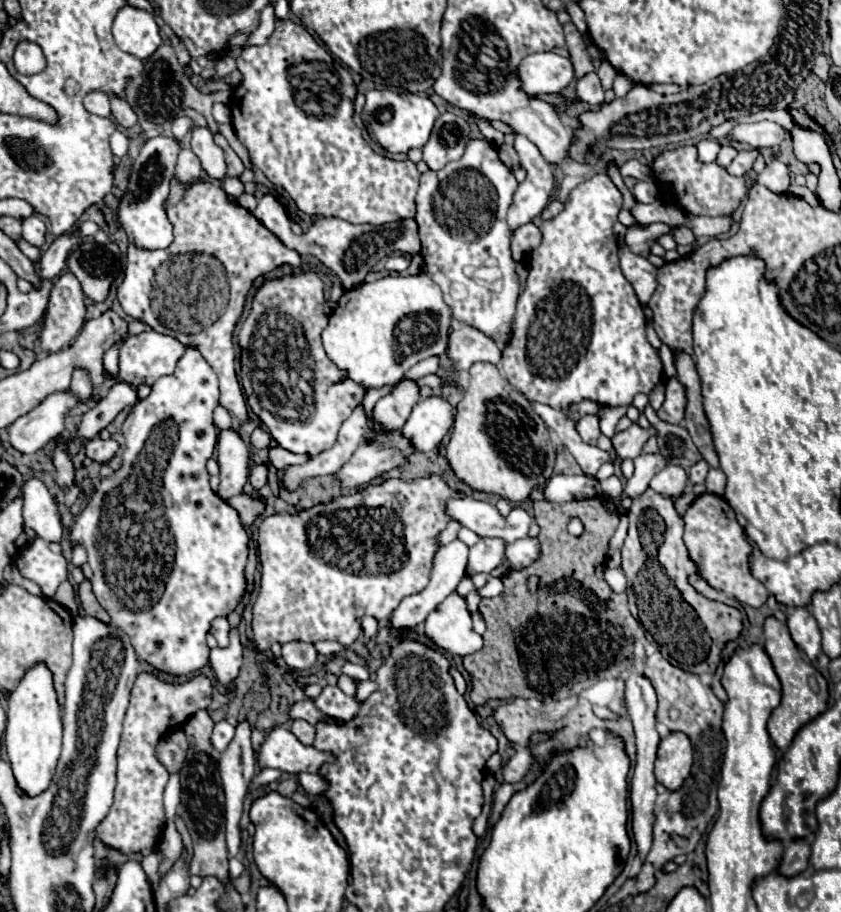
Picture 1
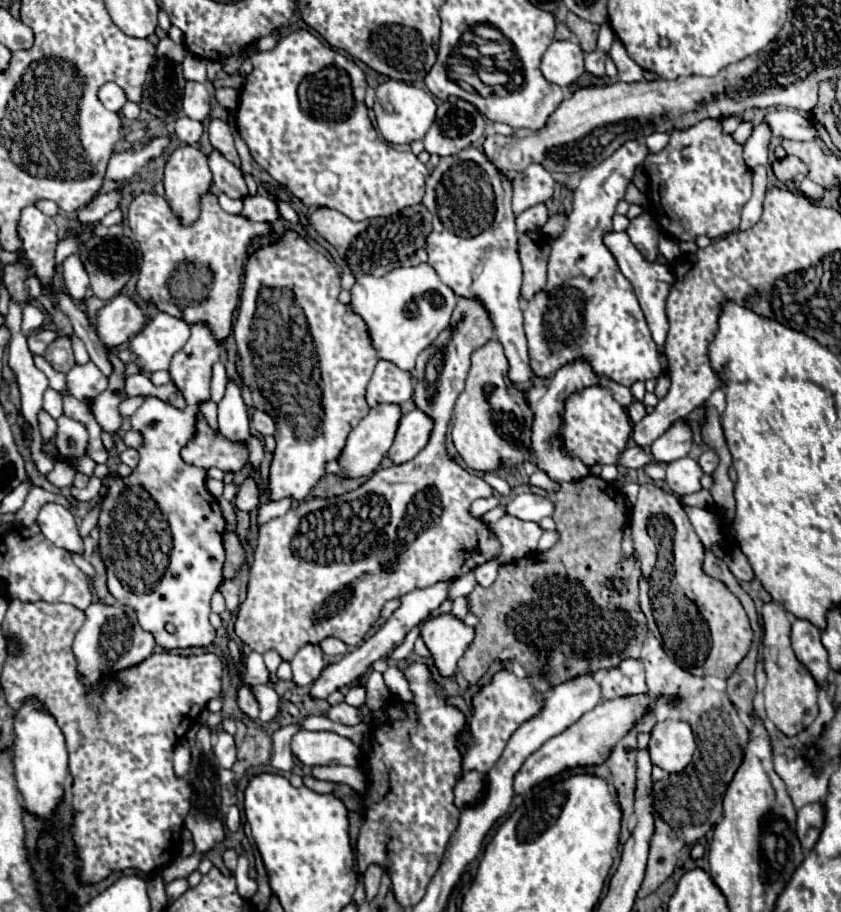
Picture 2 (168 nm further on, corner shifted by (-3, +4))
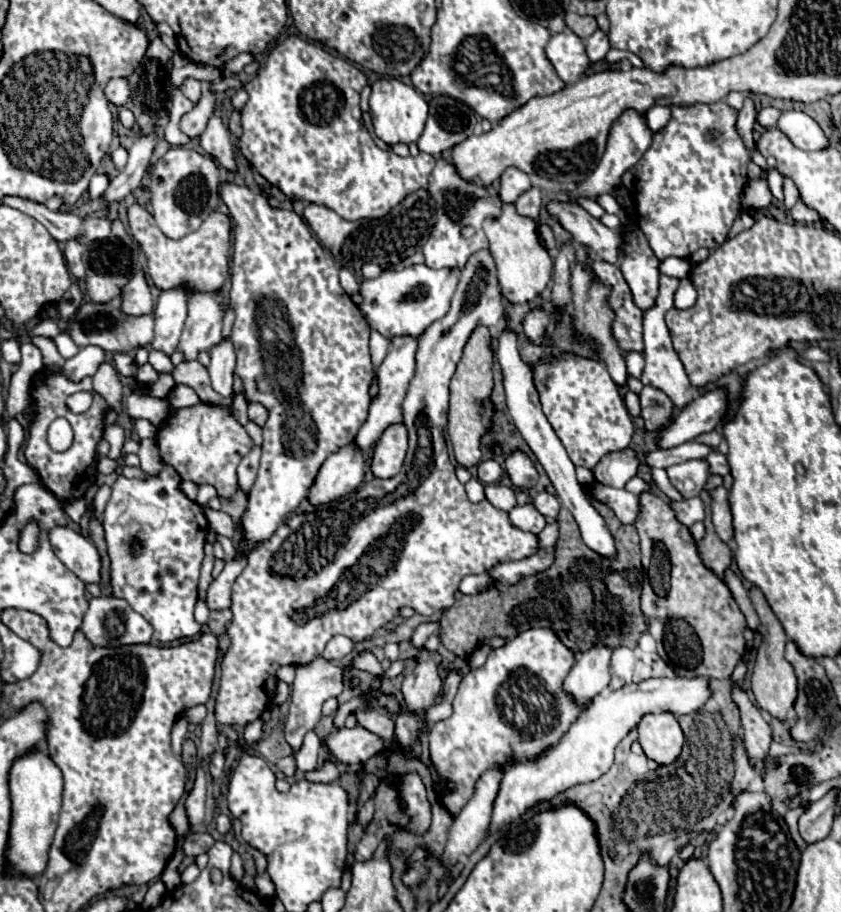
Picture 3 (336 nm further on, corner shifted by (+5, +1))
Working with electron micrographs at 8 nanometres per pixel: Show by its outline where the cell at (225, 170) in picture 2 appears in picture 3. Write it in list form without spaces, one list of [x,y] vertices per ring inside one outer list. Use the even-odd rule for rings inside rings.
[[[223,184],[221,198],[235,226],[231,266],[231,306],[237,314],[231,330],[237,352],[235,372],[245,382],[247,398],[251,402],[261,402],[269,410],[269,420],[263,426],[261,466],[241,520],[243,538],[235,554],[237,560],[273,536],[287,514],[307,498],[325,458],[353,442],[367,418],[373,366],[369,356],[369,324],[365,324],[359,308],[341,288],[339,268],[331,252],[317,242],[305,220],[293,210],[271,208],[261,194],[247,186]]]

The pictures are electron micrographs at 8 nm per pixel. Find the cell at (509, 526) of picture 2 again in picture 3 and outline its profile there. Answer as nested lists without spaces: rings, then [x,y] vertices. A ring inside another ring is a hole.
[[[523,504],[523,506],[515,506],[509,512],[511,522],[525,530],[525,532],[533,532],[539,534],[545,528],[545,518],[541,516],[541,512],[537,512],[537,508],[533,508],[533,504]]]

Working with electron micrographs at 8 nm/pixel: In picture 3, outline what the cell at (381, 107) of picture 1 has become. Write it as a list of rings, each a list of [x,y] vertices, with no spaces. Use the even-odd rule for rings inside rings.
[[[381,78],[377,80],[373,86],[369,104],[371,104],[371,118],[373,118],[373,126],[375,126],[375,134],[387,142],[387,144],[411,144],[415,142],[425,126],[427,120],[427,102],[425,98],[413,88],[403,84],[397,78]]]

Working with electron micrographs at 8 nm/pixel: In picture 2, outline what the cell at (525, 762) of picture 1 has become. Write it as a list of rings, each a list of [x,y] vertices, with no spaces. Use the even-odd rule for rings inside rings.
[[[637,695],[637,697],[619,697],[613,701],[599,703],[593,711],[585,713],[577,723],[567,727],[561,735],[551,737],[541,749],[531,753],[515,777],[515,793],[525,793],[539,781],[561,773],[563,769],[571,769],[577,765],[597,765],[603,763],[609,755],[611,747],[627,735],[627,731],[635,725],[635,721],[645,713],[647,707],[657,707],[659,703],[669,703],[667,697],[653,697],[653,695]]]

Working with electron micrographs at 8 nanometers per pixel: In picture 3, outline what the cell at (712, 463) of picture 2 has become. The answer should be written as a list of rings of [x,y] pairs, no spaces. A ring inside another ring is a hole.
[[[711,452],[705,460],[709,462],[709,466],[711,466],[711,472],[713,472],[713,474],[719,474],[719,476],[729,474],[729,462],[727,462],[725,454],[721,454],[721,452]]]

